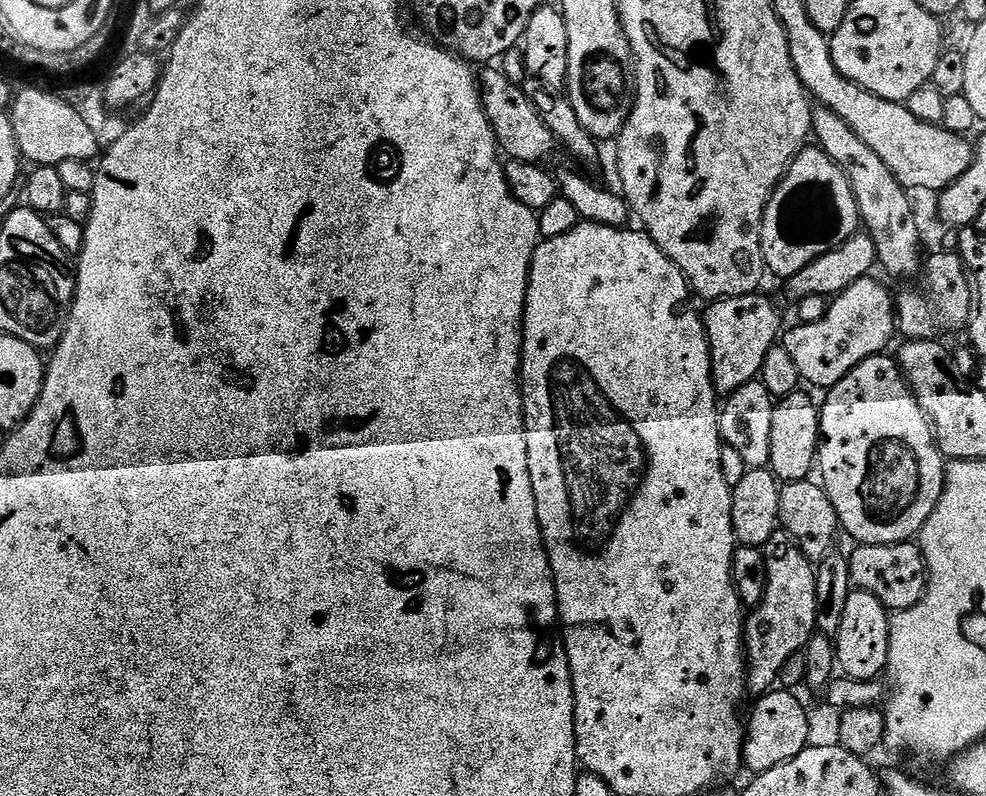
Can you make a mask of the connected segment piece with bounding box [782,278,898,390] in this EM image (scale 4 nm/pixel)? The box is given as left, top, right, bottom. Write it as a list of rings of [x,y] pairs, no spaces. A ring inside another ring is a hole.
[[[865,278],[854,282],[854,286],[841,292],[827,305],[822,318],[818,318],[812,324],[797,323],[797,328],[792,328],[789,332],[787,329],[783,333],[782,347],[786,350],[786,354],[790,354],[794,366],[798,366],[798,374],[805,385],[813,384],[821,390],[834,387],[838,382],[842,382],[842,378],[846,378],[846,374],[850,374],[850,370],[854,370],[854,366],[866,362],[866,358],[881,355],[887,349],[884,347],[891,342],[892,335],[894,337],[897,335],[898,325],[893,293],[888,293],[878,281],[872,279]]]

